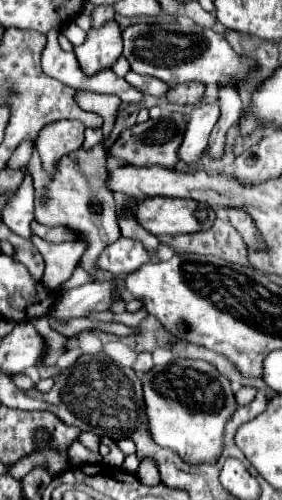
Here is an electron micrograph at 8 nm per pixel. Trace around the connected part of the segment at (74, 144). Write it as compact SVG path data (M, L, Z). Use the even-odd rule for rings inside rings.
M73 119L49 123L45 129L41 129L35 145L43 161L43 169L51 171L53 163L59 161L65 153L77 151L83 143L83 131L85 127L81 125L81 121Z

